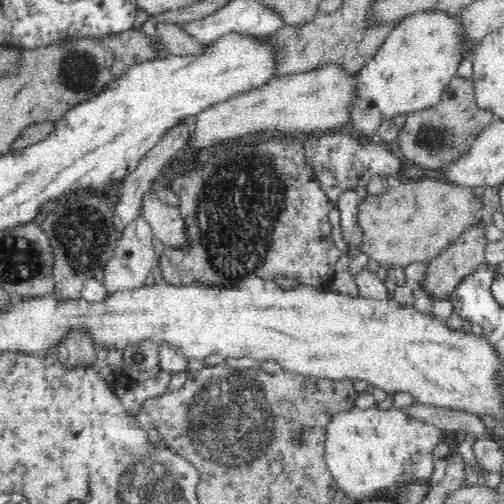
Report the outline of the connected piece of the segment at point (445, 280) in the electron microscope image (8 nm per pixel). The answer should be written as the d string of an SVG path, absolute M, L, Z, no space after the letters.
M482 223L470 226L459 238L447 246L438 256L428 260L426 264L426 272L424 272L424 280L422 280L421 288L424 293L428 294L430 301L436 302L447 299L460 282L468 276L473 274L476 268L485 261L485 248L488 244L486 239L484 227Z

